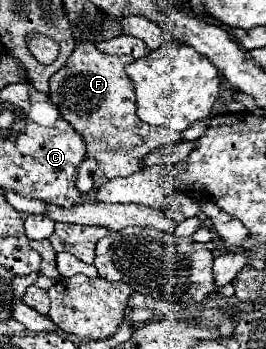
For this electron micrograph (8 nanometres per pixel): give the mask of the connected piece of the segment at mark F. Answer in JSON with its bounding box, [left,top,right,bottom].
[49,43,181,179]

